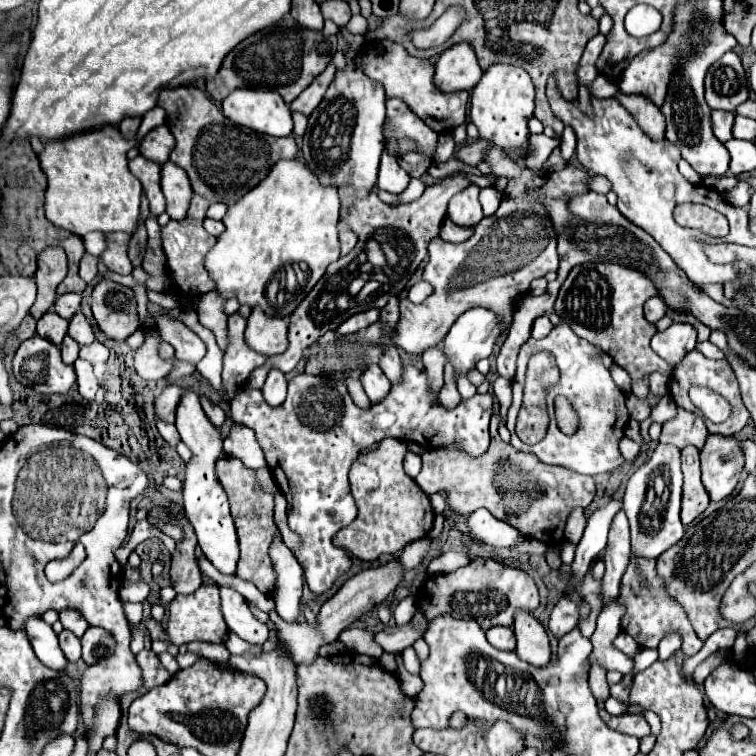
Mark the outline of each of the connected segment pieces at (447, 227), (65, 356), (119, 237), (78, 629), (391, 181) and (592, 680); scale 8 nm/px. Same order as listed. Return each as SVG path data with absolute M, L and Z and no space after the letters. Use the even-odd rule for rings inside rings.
M444 220L440 238L446 242L464 242L472 236L472 228L458 228L456 224L450 224L450 220Z
M66 336L64 342L62 342L62 346L60 346L60 350L62 350L62 360L64 360L66 364L74 364L74 360L78 358L78 350L80 350L80 346L76 344L74 338Z
M126 232L107 233L106 240L108 240L108 248L100 256L106 268L116 274L130 274L132 272L132 262L128 258L130 234Z
M66 608L60 612L60 622L64 624L66 630L74 632L78 638L86 632L88 624L86 624L86 618L78 612L78 610L72 610L72 608Z
M388 152L382 154L380 160L380 172L378 172L378 186L390 194L402 194L410 182L410 176L406 170L400 168L398 160L390 156Z
M598 665L590 668L588 682L593 696L598 699L607 699L610 696L609 685L606 679L607 671Z

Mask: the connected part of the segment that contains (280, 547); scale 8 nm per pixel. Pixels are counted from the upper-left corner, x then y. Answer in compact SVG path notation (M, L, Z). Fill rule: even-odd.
M280 536L274 538L270 556L272 556L272 562L278 572L278 582L276 582L276 590L274 590L276 612L284 620L296 620L296 616L300 614L304 570L298 564L296 556L286 548L286 544L282 542Z

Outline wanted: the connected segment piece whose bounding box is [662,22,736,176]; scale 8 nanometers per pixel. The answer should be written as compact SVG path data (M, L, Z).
M714 24L714 36L710 38L710 44L706 46L706 52L702 56L694 56L694 60L688 60L682 66L682 72L674 76L674 84L670 84L670 94L666 96L666 104L662 106L662 114L666 116L666 140L674 142L682 158L700 174L700 176L724 176L728 172L728 150L726 146L712 134L712 122L710 122L710 106L704 100L704 76L712 62L722 58L724 52L732 50L736 46L734 36L726 34L722 24Z

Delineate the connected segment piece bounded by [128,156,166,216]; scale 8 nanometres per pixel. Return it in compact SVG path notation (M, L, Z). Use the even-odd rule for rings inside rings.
M136 156L134 160L130 160L130 172L142 182L144 186L144 192L148 196L148 202L150 202L150 212L154 216L160 216L166 208L166 202L164 202L164 194L160 190L160 166L144 156Z

